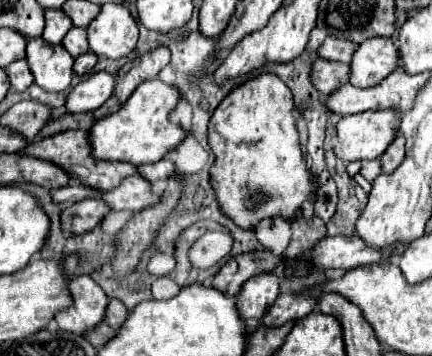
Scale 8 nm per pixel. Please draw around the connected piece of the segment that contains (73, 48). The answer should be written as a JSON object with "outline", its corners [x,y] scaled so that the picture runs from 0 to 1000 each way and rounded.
{"outline":[[[164,79],[164,84],[150,96],[150,107],[146,107],[141,124],[150,129],[150,140],[155,140],[169,163],[197,152],[197,146],[206,140],[197,79]]]}

